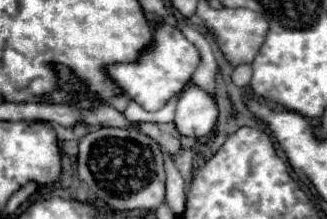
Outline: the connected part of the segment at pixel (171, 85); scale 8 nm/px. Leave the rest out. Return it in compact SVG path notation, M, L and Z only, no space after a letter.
M149 20L151 26L151 34L153 40L151 44L141 50L139 58L135 62L129 64L111 64L105 66L103 72L115 82L115 86L119 86L121 90L125 88L125 94L129 98L133 98L141 108L155 112L161 110L165 106L165 102L169 102L169 98L173 94L177 94L181 90L181 86L185 86L191 78L191 74L195 72L195 68L199 66L199 50L183 36L183 32L167 22L157 24L153 20Z

